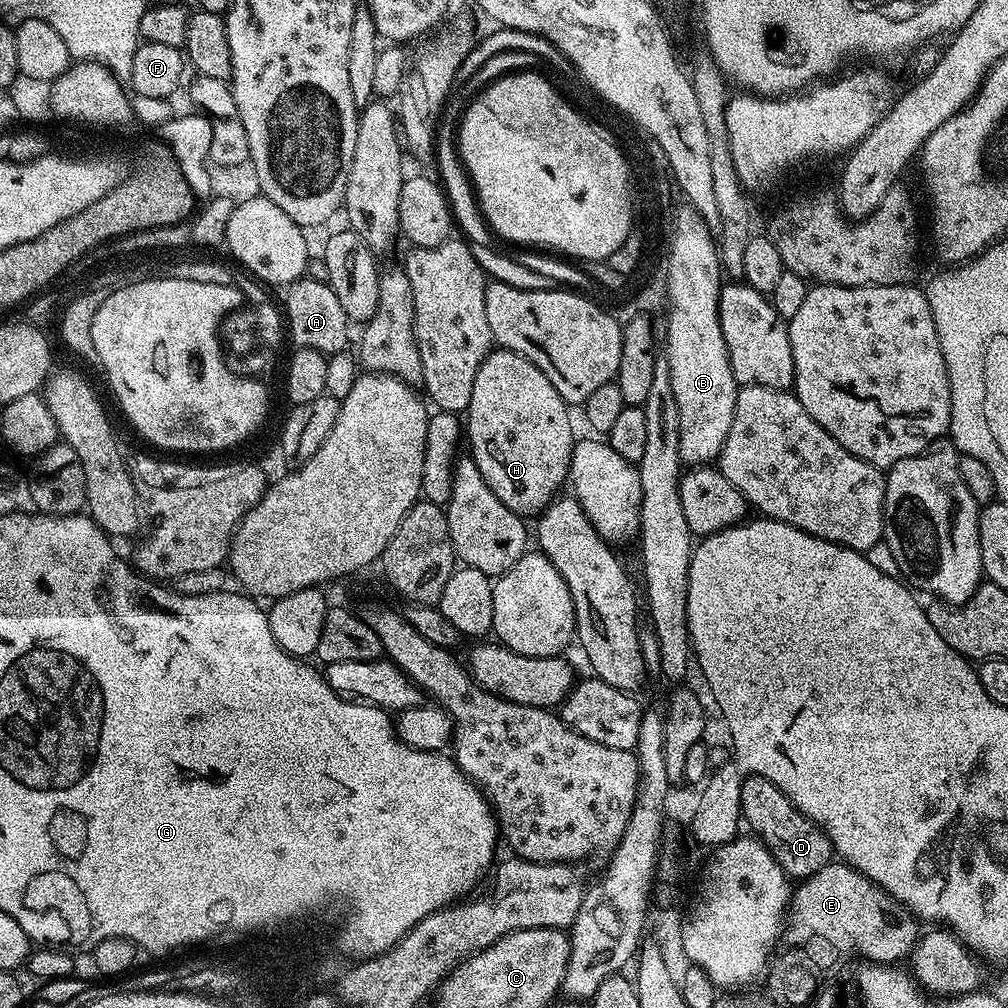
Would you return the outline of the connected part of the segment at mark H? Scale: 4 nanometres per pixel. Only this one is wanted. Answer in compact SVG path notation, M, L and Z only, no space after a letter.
M497 347L488 353L482 366L478 366L466 413L466 444L472 447L470 459L478 466L478 474L486 478L486 486L494 490L498 502L522 518L539 517L557 499L559 488L565 487L569 479L574 435L568 412L569 405L564 403L558 390L554 390L554 382L522 354Z

